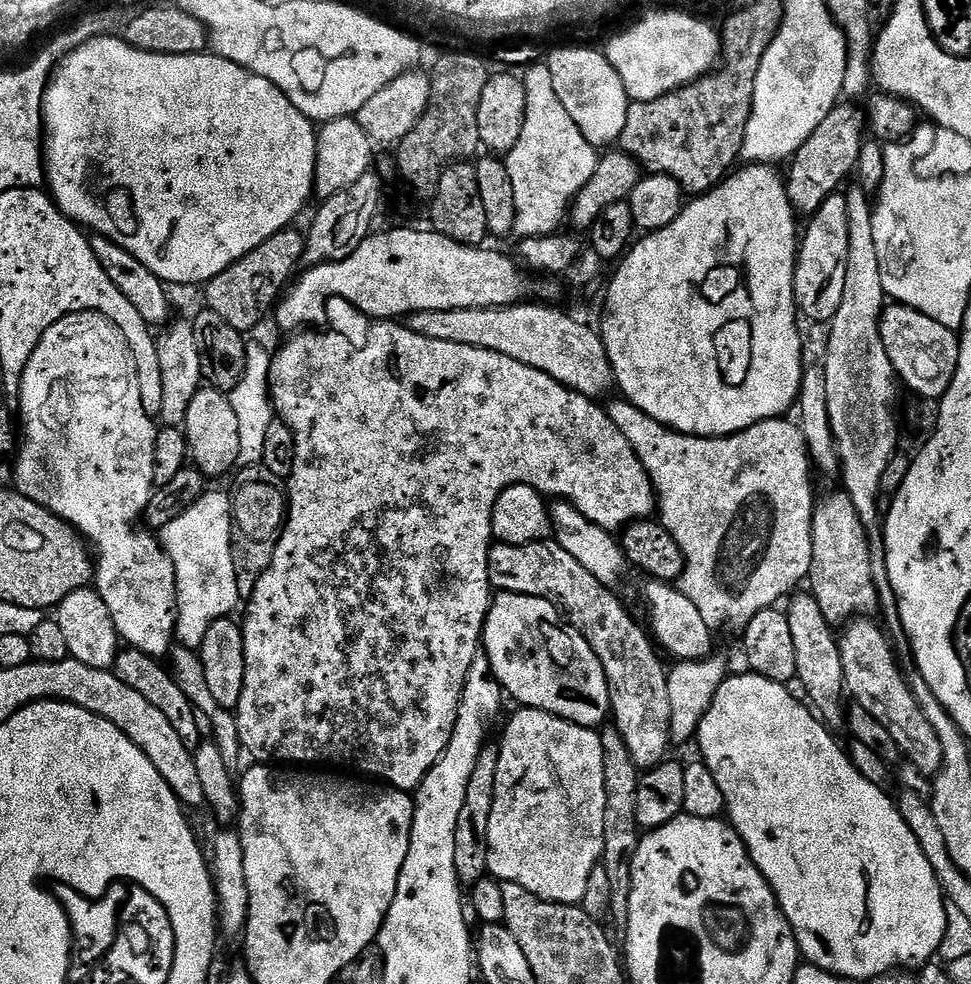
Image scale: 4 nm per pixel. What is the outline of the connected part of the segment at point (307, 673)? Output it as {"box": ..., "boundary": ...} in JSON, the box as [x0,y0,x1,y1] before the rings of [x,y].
{"box":[234,322,658,794],"boundary":[[[378,322],[374,326],[374,331],[371,332],[368,341],[361,348],[350,337],[343,336],[340,332],[304,330],[299,334],[293,335],[289,339],[292,341],[280,353],[276,352],[272,357],[272,369],[269,372],[269,390],[272,395],[272,405],[275,408],[275,415],[281,421],[284,419],[285,425],[283,424],[283,427],[296,439],[296,461],[294,462],[292,475],[286,484],[288,518],[284,522],[284,530],[280,534],[280,541],[274,550],[274,558],[270,562],[266,574],[262,574],[262,578],[258,578],[258,586],[254,586],[251,598],[246,601],[248,613],[245,614],[244,620],[242,619],[244,653],[246,654],[246,678],[242,686],[242,698],[238,702],[236,709],[234,709],[234,715],[238,722],[238,734],[240,735],[243,751],[247,755],[249,752],[253,756],[251,758],[253,761],[269,766],[284,766],[280,764],[337,764],[340,768],[353,768],[356,772],[365,772],[368,775],[365,777],[371,778],[373,781],[383,782],[387,787],[397,788],[412,794],[420,787],[420,783],[424,781],[429,770],[442,758],[442,754],[450,742],[450,734],[454,734],[454,722],[458,718],[458,706],[464,693],[464,683],[470,674],[470,666],[474,662],[474,658],[482,648],[484,623],[488,617],[490,601],[494,596],[494,589],[490,582],[490,570],[488,569],[490,550],[494,543],[492,515],[502,490],[506,490],[515,484],[525,484],[531,488],[536,488],[545,497],[551,498],[551,496],[556,496],[552,498],[571,502],[590,522],[602,526],[607,532],[613,534],[619,533],[628,524],[634,523],[635,520],[649,519],[657,511],[658,499],[656,497],[656,488],[646,474],[638,454],[634,454],[634,450],[630,446],[630,442],[626,442],[622,430],[618,430],[618,426],[614,426],[614,422],[608,416],[607,411],[601,405],[599,408],[596,405],[599,403],[595,399],[570,390],[566,385],[560,384],[554,378],[550,378],[550,374],[546,374],[542,370],[534,370],[534,366],[526,366],[522,362],[518,362],[514,358],[506,358],[506,354],[498,354],[494,350],[486,350],[485,348],[470,346],[469,344],[438,342],[438,338],[426,338],[422,334],[410,330],[400,322]]]}

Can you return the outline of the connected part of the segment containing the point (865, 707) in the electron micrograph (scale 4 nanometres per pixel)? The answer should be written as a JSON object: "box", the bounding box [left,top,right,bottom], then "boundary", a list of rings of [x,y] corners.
{"box":[839,618,942,778],"boundary":[[[857,618],[843,629],[839,637],[844,671],[844,687],[849,697],[856,699],[856,704],[872,720],[877,720],[884,727],[884,732],[900,747],[900,752],[927,778],[935,777],[942,766],[942,742],[934,734],[934,726],[926,722],[922,706],[912,693],[908,677],[896,665],[898,659],[885,629],[870,618]]]}

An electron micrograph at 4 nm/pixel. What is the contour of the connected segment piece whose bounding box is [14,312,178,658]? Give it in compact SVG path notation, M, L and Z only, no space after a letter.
M75 312L54 322L42 334L42 342L38 342L22 374L18 395L18 424L24 427L24 436L22 432L14 456L15 491L72 525L90 545L94 553L94 587L106 602L121 641L147 656L167 657L176 640L178 590L174 562L151 531L136 529L136 523L141 523L148 511L156 484L158 424L142 410L138 366L122 330L101 312Z

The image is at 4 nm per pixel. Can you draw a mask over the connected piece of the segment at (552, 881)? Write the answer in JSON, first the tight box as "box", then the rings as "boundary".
{"box":[488,706,606,906],"boundary":[[[523,706],[515,709],[517,712],[513,714],[508,720],[508,725],[504,728],[504,737],[498,740],[498,747],[500,753],[498,754],[498,774],[494,782],[494,806],[490,810],[490,830],[488,831],[488,871],[494,877],[497,876],[497,881],[506,884],[517,884],[522,886],[522,890],[530,890],[530,894],[534,894],[543,900],[549,900],[555,904],[575,904],[577,906],[583,905],[585,902],[584,895],[588,892],[588,887],[592,884],[592,871],[597,871],[598,865],[604,858],[604,835],[606,834],[606,762],[604,761],[604,751],[602,750],[602,738],[600,732],[595,728],[583,728],[569,720],[558,718],[554,714],[544,712],[540,708],[525,708]]]}

